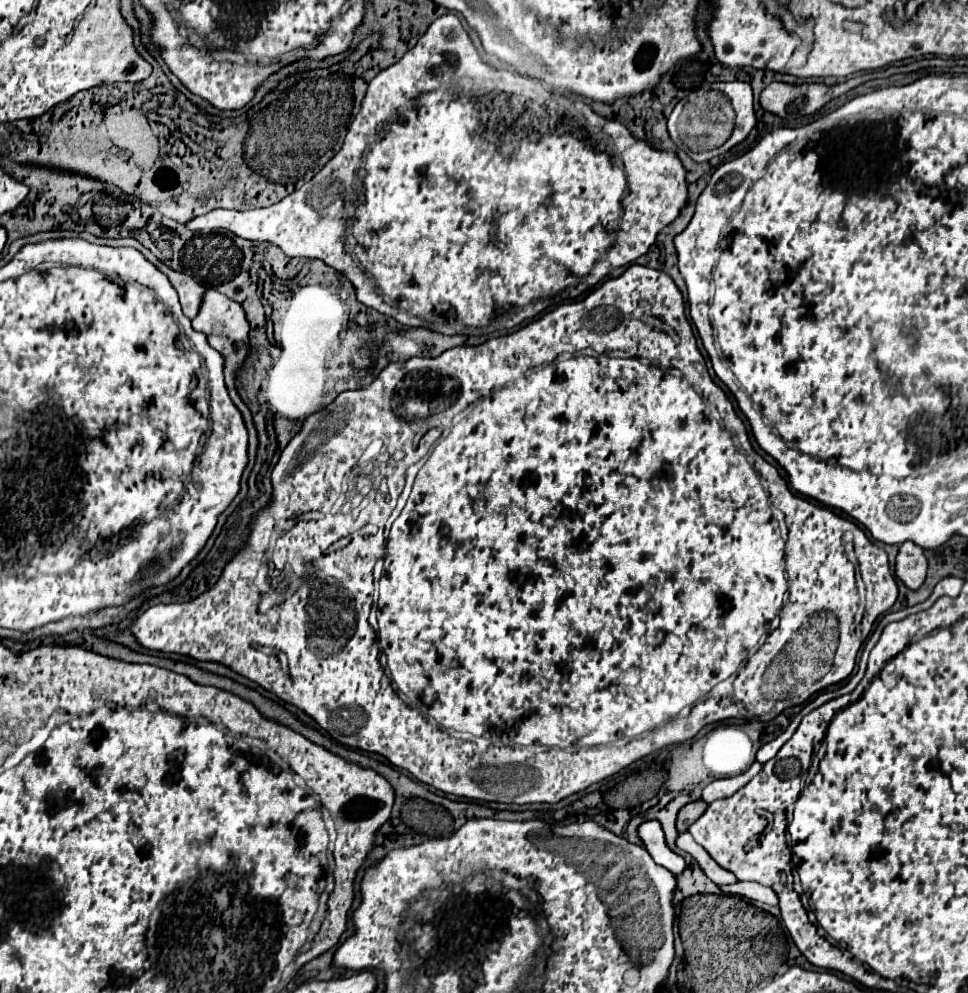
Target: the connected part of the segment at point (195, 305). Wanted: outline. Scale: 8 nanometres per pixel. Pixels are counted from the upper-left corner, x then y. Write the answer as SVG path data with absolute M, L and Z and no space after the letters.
M155 255L147 257L149 261L153 261L153 265L163 271L169 279L171 279L171 285L177 289L179 293L179 301L181 301L181 307L183 307L183 313L193 319L197 313L199 313L199 307L203 303L203 297L207 293L207 287L199 281L195 281L191 275L187 273L179 273L179 271L173 271L171 267L167 267L163 261L159 261Z

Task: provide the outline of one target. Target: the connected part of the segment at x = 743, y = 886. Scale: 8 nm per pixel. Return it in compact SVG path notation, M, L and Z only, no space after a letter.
M733 883L733 885L727 885L727 887L721 887L723 893L733 893L733 895L739 895L739 897L745 897L745 899L751 899L751 901L759 901L759 903L765 903L765 905L777 905L779 903L779 897L777 893L771 889L771 887L765 887L765 885L759 885L759 883Z

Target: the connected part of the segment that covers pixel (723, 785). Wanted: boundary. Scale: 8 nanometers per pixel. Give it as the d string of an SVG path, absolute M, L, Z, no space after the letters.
M755 761L745 773L741 773L741 775L737 775L737 777L717 779L717 781L709 783L709 785L703 789L703 801L705 801L705 803L713 803L713 801L717 801L717 799L731 797L731 795L737 793L741 787L745 787L761 769L763 769L763 765L761 765L759 761Z

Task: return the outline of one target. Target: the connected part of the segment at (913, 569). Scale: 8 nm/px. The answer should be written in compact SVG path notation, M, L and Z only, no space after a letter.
M905 541L899 547L895 561L895 575L909 589L919 589L923 585L927 575L927 559L925 559L925 551L917 547L913 541Z

